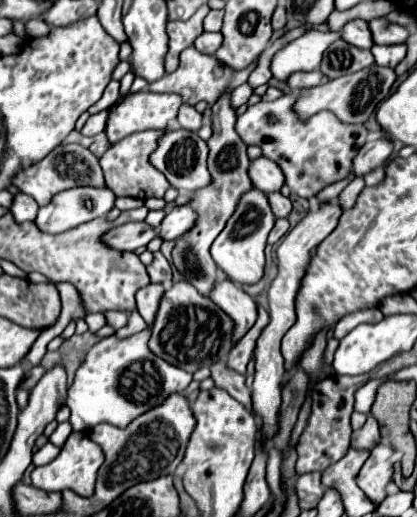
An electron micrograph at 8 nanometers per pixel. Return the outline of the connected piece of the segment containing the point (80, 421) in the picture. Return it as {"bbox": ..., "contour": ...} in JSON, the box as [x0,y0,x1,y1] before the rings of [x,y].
{"bbox":[66,329,192,431],"contour":[[[144,329],[144,331],[140,331],[128,339],[116,339],[114,335],[106,337],[90,349],[84,363],[76,371],[74,383],[68,389],[68,399],[66,399],[66,405],[72,411],[70,423],[72,423],[74,431],[90,431],[90,427],[96,427],[100,423],[110,423],[116,427],[128,427],[128,423],[132,423],[138,415],[162,405],[170,395],[182,393],[190,385],[192,375],[170,365],[170,363],[166,363],[158,355],[154,355],[148,349],[148,339],[150,339],[150,329]]]}

